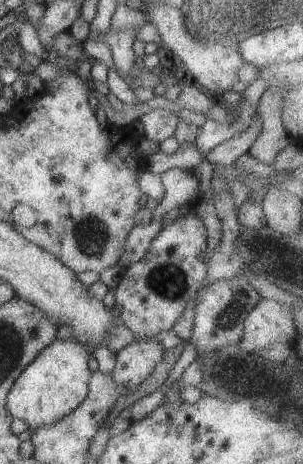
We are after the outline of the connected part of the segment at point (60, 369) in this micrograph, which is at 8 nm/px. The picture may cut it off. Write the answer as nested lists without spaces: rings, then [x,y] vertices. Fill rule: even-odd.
[[[72,336],[66,340],[54,339],[38,356],[18,375],[10,392],[7,394],[7,407],[12,418],[24,420],[28,427],[39,427],[52,424],[63,416],[70,414],[87,397],[91,371],[88,367],[91,352],[84,343]]]

